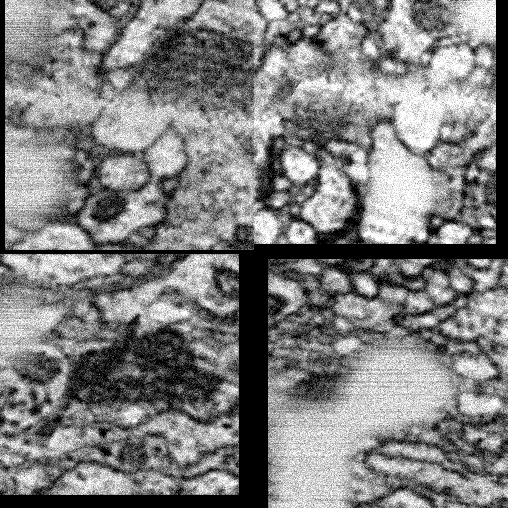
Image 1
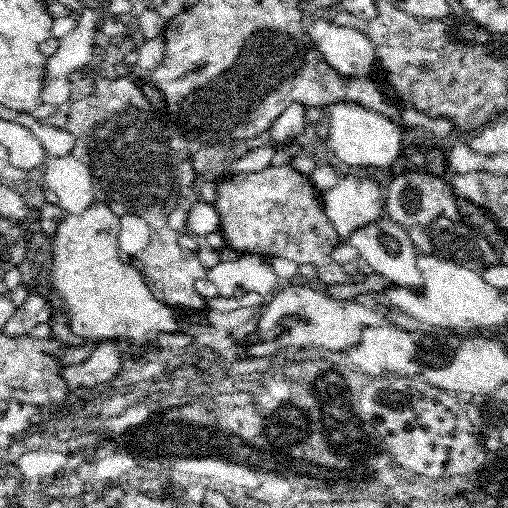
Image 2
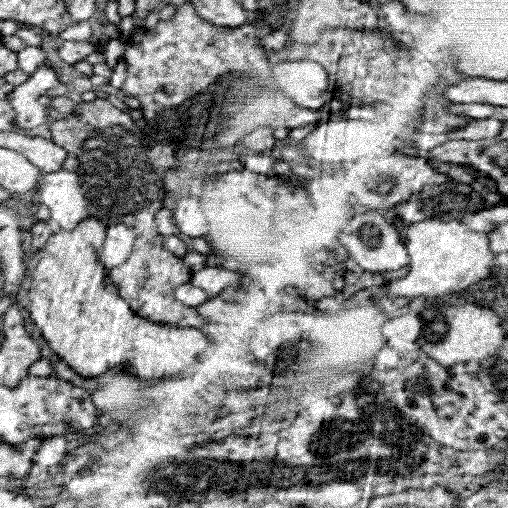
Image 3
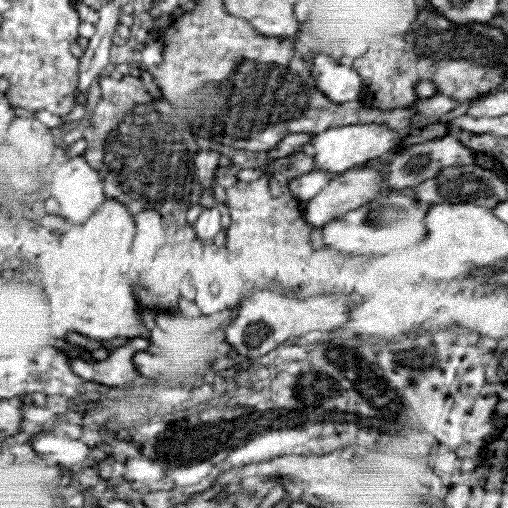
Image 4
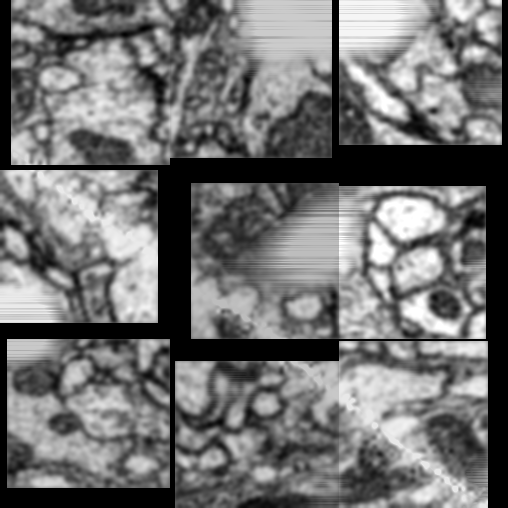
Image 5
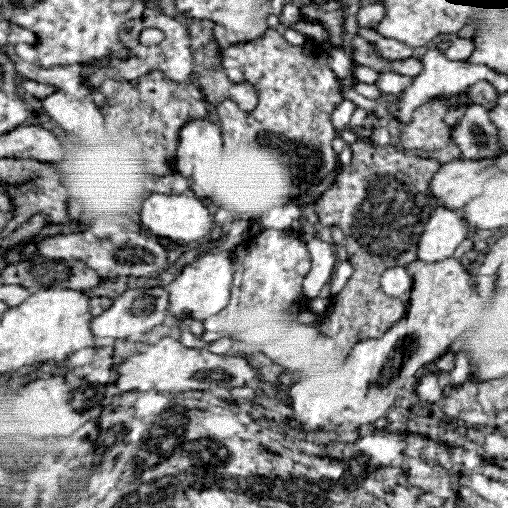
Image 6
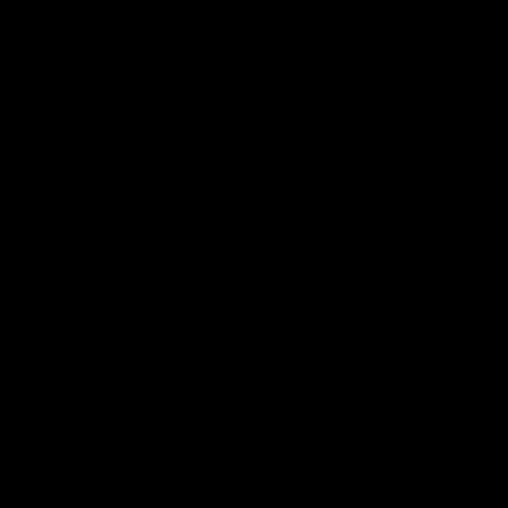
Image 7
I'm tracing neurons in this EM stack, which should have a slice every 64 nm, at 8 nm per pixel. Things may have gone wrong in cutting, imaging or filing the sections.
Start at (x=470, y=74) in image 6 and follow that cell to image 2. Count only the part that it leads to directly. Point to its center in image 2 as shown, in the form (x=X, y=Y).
(x=62, y=26)

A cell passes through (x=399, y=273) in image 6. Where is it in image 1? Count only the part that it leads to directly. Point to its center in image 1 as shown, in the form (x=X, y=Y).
(x=354, y=162)

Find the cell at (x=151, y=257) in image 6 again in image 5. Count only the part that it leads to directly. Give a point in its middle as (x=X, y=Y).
(x=472, y=251)

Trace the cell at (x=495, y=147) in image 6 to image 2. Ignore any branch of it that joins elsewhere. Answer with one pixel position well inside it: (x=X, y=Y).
(x=75, y=49)

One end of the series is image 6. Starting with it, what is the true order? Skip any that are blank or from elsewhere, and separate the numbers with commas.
6, 3, 2, 4, 5, 1

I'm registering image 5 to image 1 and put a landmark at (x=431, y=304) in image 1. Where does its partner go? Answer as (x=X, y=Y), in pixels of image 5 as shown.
(x=181, y=440)

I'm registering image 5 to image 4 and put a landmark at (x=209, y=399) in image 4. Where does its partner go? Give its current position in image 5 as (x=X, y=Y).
(x=295, y=474)

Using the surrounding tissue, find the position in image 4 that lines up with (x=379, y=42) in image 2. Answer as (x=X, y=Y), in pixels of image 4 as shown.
(x=366, y=71)

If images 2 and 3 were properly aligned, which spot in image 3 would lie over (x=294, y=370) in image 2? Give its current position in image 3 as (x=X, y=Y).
(x=331, y=386)

